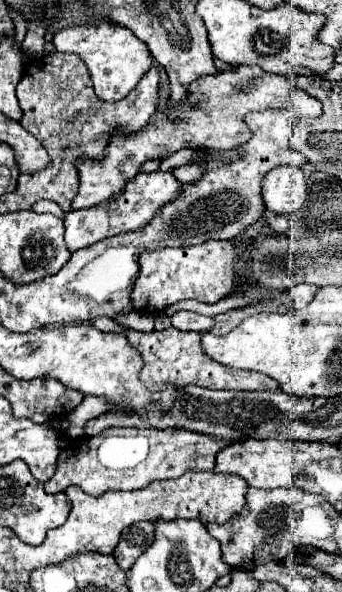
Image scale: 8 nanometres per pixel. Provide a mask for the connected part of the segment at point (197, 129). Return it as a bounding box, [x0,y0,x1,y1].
[72,65,322,209]

